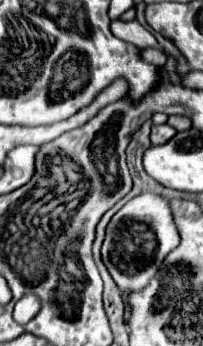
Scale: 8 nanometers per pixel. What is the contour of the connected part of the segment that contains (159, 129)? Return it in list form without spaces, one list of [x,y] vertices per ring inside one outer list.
[[[169,124],[153,126],[153,128],[151,128],[151,144],[153,144],[153,146],[165,144],[165,142],[169,142],[173,136],[175,136],[175,128],[171,128]]]

